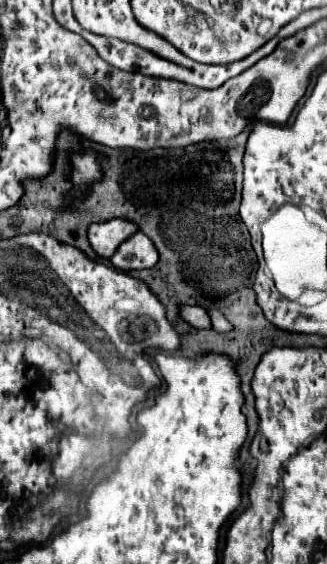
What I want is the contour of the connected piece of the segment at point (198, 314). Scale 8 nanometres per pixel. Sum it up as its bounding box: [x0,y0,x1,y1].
[182,307,212,329]

